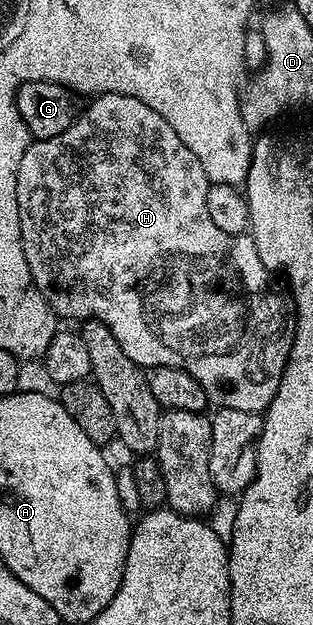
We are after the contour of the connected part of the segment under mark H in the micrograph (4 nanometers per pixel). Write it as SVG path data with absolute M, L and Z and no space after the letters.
M101 93L93 96L89 101L92 102L85 109L83 106L82 112L77 116L76 121L70 123L70 127L66 127L66 131L62 131L62 135L54 135L50 139L42 139L41 141L33 140L26 152L22 155L22 163L18 163L16 194L18 195L20 234L22 235L22 247L26 255L26 263L30 267L30 275L32 276L33 283L36 284L36 289L48 300L48 305L52 309L52 312L56 314L57 318L73 317L76 323L83 323L95 318L95 320L106 323L106 327L110 327L110 331L114 331L114 339L118 339L122 351L126 351L126 355L130 355L130 359L134 359L136 365L141 367L151 367L154 365L178 367L182 371L194 375L194 379L198 379L198 383L202 383L202 391L206 391L208 400L213 406L221 409L263 414L278 391L280 380L284 374L284 368L288 362L288 356L292 350L292 336L296 334L296 315L291 300L285 294L283 297L278 290L272 289L271 283L268 282L270 270L264 266L262 259L258 259L258 247L252 241L251 236L241 235L239 237L232 237L226 231L218 231L218 227L214 227L214 219L210 219L210 211L206 211L206 195L208 194L210 178L206 175L206 171L202 171L202 163L198 163L198 155L194 155L194 151L190 151L190 147L186 147L186 143L182 143L182 139L178 139L178 131L174 131L174 127L170 127L170 123L166 123L166 119L162 119L162 115L158 115L158 111L146 107L146 103L142 103L130 95L118 95L117 93Z

